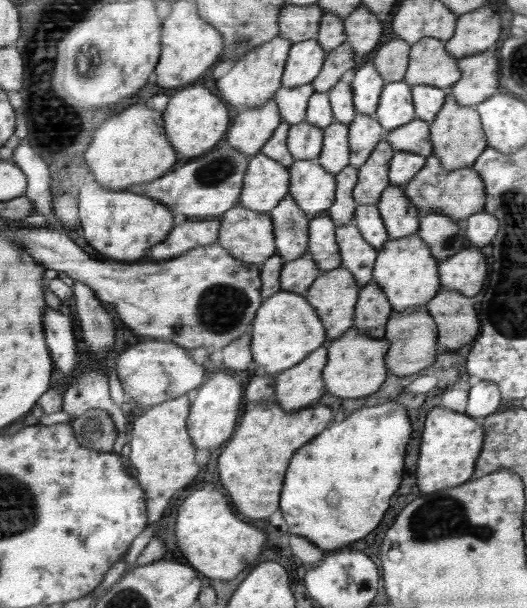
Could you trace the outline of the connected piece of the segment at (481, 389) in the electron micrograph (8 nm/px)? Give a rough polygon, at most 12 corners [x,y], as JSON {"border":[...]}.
{"border":[[481,380],[469,389],[465,413],[482,420],[501,406],[499,387]]}

